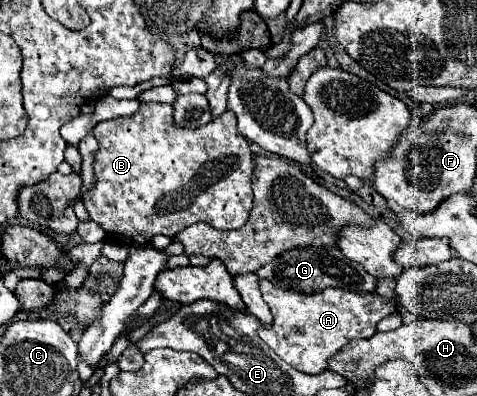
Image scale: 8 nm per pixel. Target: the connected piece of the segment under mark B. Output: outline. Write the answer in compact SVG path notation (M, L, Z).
M140 103L138 113L92 129L100 143L94 159L96 187L84 195L84 205L90 219L116 243L146 245L158 233L176 237L198 221L216 229L238 229L250 217L254 155L236 127L236 113L224 111L198 129L178 127L172 113L172 105Z

